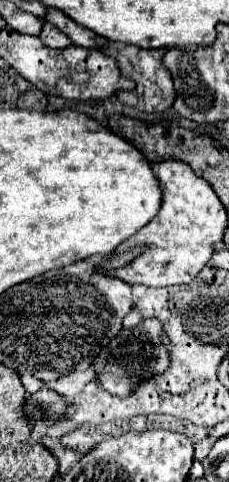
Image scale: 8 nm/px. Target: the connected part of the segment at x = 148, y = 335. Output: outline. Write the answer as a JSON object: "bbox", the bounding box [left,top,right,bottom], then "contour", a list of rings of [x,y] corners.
{"bbox":[91,317,171,397],"contour":[[[149,317],[139,325],[135,325],[133,329],[121,329],[109,341],[109,345],[101,349],[101,353],[95,357],[91,367],[95,369],[97,381],[105,391],[109,391],[115,397],[129,397],[133,389],[139,387],[143,381],[169,369],[171,357],[169,357],[167,345],[169,341],[167,341],[163,323],[157,317]]]}

